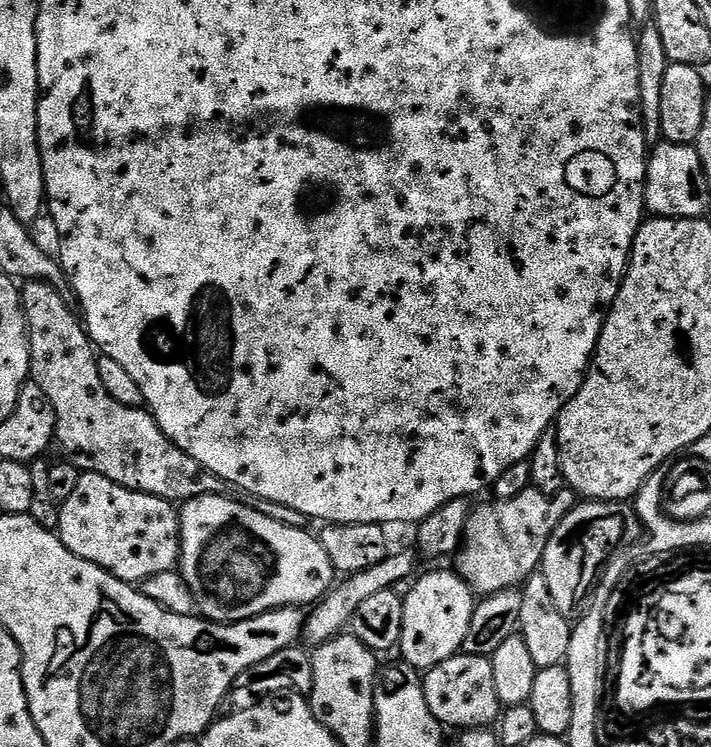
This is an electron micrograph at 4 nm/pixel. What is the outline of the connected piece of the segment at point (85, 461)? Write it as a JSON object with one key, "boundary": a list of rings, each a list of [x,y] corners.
{"boundary":[[[33,280],[25,283],[20,288],[20,304],[24,308],[24,321],[28,327],[28,345],[30,346],[30,358],[32,359],[32,370],[30,373],[31,379],[38,386],[42,386],[42,390],[46,393],[46,398],[50,398],[50,406],[54,406],[54,414],[56,415],[56,439],[55,443],[60,444],[60,448],[65,452],[67,463],[73,464],[75,468],[80,469],[81,472],[97,472],[106,478],[110,478],[110,482],[114,482],[123,488],[129,488],[135,492],[142,494],[150,494],[157,496],[163,500],[170,500],[173,502],[183,502],[192,500],[196,496],[228,496],[230,492],[230,485],[225,480],[220,480],[214,474],[205,472],[200,467],[198,462],[194,462],[194,458],[190,458],[190,454],[186,454],[177,444],[165,434],[162,429],[156,425],[156,419],[153,418],[152,413],[144,408],[127,408],[122,406],[122,402],[114,402],[114,398],[110,398],[110,394],[106,394],[106,386],[102,386],[102,382],[98,378],[98,366],[96,365],[98,359],[97,349],[94,347],[91,340],[88,339],[87,331],[82,323],[81,317],[74,311],[73,305],[62,298],[58,294],[58,290],[54,290],[42,280]]]}

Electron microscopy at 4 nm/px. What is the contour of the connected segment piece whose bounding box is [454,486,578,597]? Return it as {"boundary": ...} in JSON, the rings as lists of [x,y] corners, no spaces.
{"boundary":[[[529,486],[514,498],[493,499],[491,503],[471,509],[460,547],[454,553],[456,575],[481,597],[493,596],[508,588],[520,588],[541,567],[544,551],[558,522],[576,507],[578,497],[571,490],[547,496]]]}

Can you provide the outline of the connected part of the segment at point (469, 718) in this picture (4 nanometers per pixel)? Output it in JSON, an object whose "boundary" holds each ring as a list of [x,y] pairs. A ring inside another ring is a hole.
{"boundary":[[[457,654],[427,669],[422,676],[426,706],[430,714],[449,729],[488,728],[497,723],[502,711],[498,690],[494,690],[494,666],[486,656]],[[449,724],[449,725],[448,725]]]}

